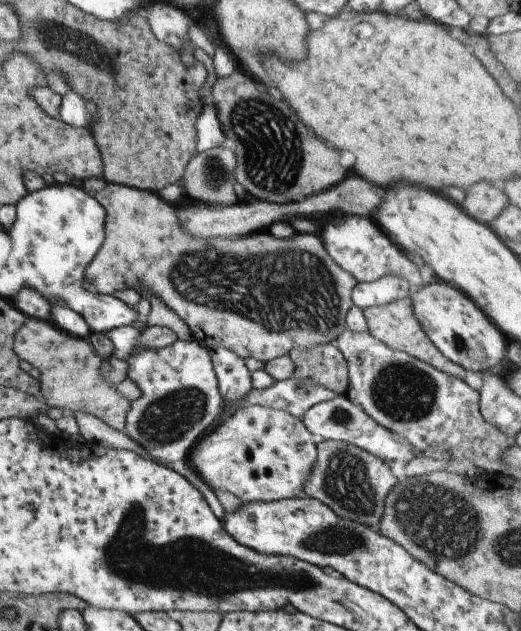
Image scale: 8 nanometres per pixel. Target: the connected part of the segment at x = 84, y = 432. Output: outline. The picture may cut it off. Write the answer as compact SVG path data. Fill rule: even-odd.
M73 413L73 416L76 420L76 425L78 425L78 433L87 442L96 442L106 447L106 449L132 451L132 453L136 453L138 457L154 462L154 459L150 459L150 457L146 455L146 451L144 451L138 443L132 441L124 431L116 431L106 424L103 424L99 419L96 419L96 417L85 413Z

